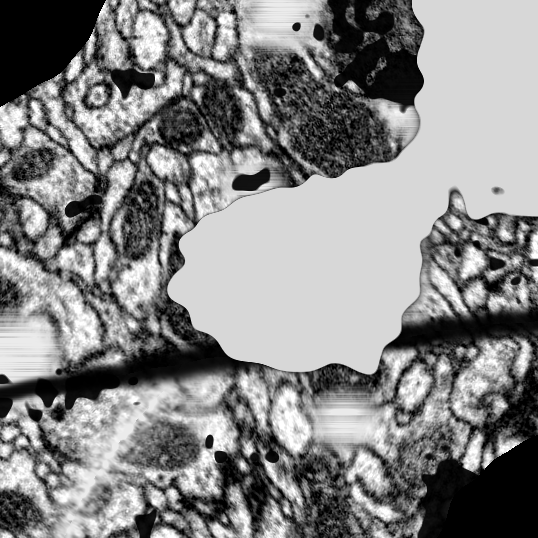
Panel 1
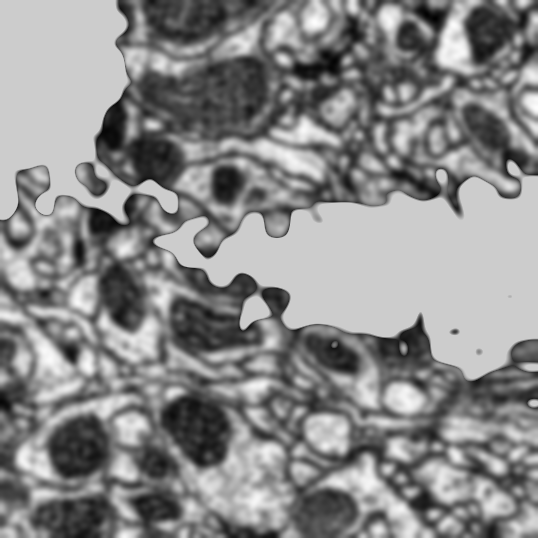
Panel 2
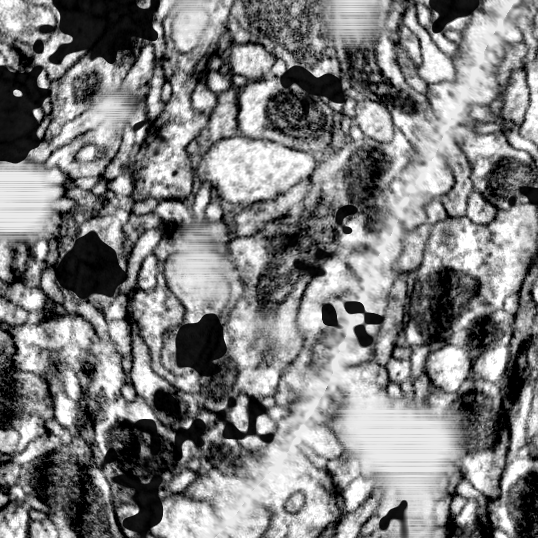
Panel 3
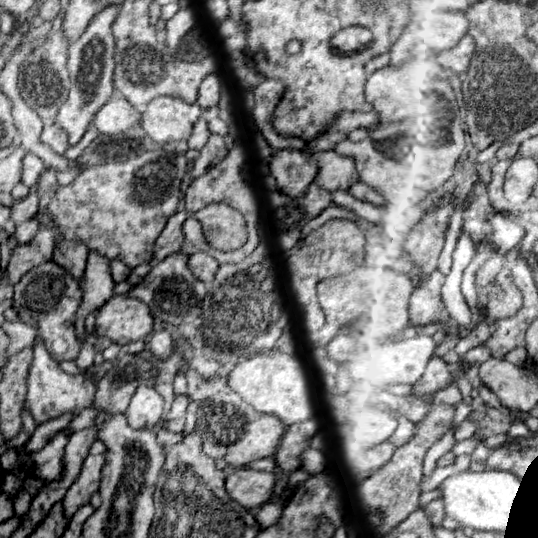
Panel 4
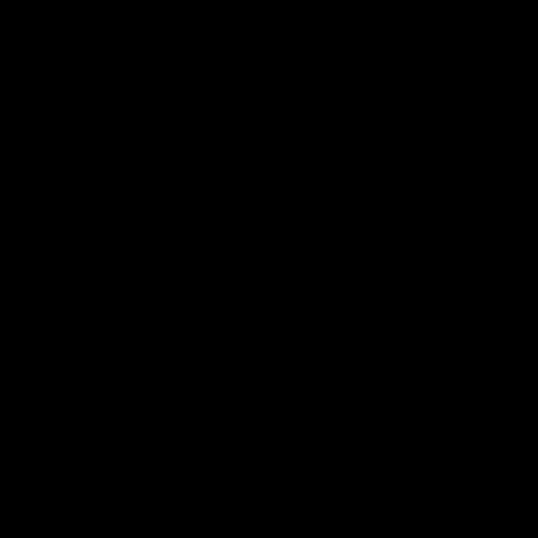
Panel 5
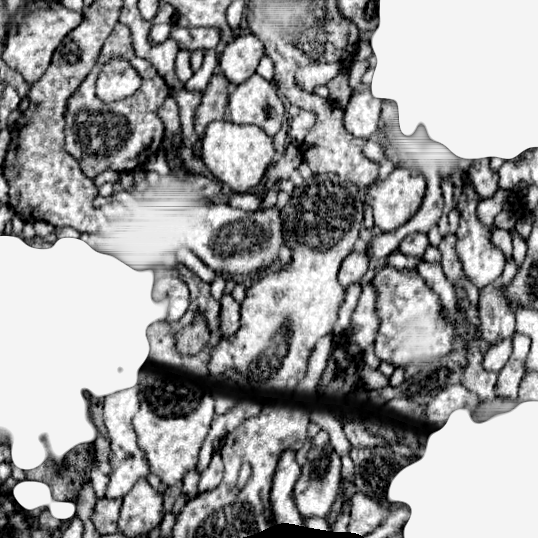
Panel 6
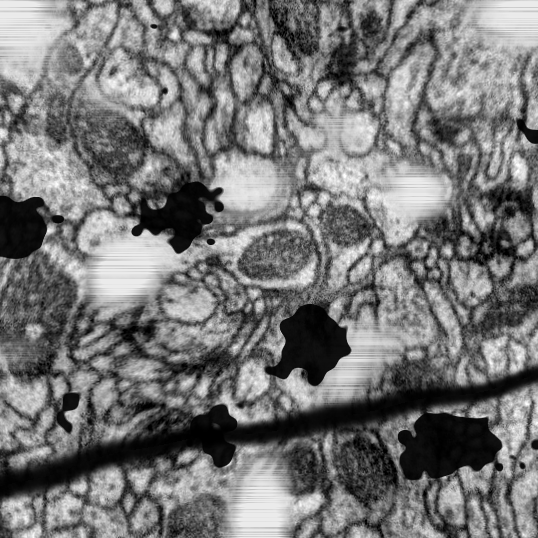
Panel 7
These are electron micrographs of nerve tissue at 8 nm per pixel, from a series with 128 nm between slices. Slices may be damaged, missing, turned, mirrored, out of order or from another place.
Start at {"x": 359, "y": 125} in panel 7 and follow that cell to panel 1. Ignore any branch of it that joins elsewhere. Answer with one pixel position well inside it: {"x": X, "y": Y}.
{"x": 287, "y": 421}

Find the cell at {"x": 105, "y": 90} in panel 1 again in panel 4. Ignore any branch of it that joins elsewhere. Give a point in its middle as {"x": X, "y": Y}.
{"x": 349, "y": 39}

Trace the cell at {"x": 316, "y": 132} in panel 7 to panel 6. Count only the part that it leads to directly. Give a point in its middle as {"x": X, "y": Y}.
{"x": 299, "y": 127}

